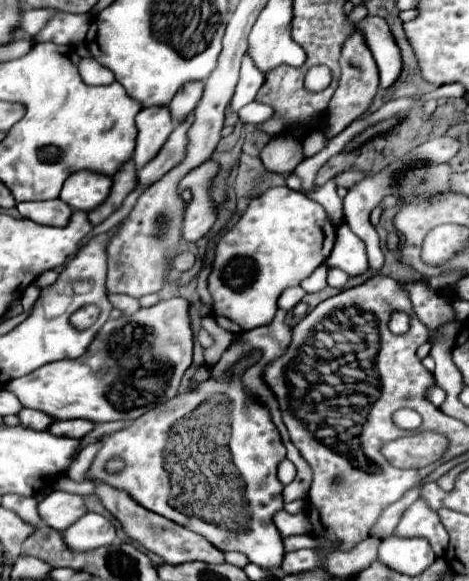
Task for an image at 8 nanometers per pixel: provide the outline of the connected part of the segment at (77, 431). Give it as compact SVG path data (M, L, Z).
M66 419L66 421L54 421L48 431L52 435L62 435L62 437L76 437L82 439L86 433L90 433L94 429L92 421L86 419Z

